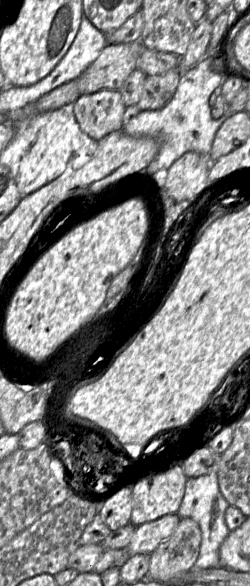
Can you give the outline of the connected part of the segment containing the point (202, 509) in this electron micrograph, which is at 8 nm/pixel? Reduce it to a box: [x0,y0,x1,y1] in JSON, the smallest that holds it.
[177,472,230,568]

